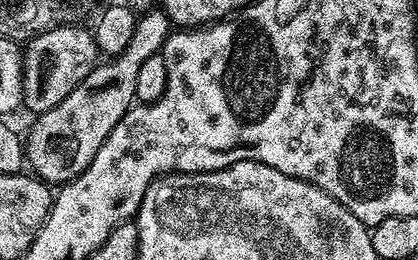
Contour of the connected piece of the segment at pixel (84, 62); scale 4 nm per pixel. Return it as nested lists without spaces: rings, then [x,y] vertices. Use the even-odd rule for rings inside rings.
[[[75,23],[60,25],[55,29],[40,34],[26,42],[23,49],[23,104],[25,109],[33,111],[34,114],[41,114],[51,110],[61,100],[73,91],[77,84],[84,81],[86,75],[98,64],[100,51],[96,47],[94,34],[75,26]]]

